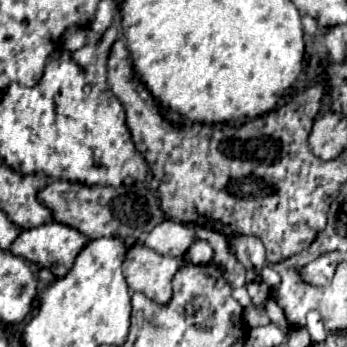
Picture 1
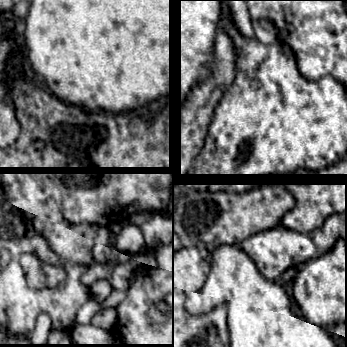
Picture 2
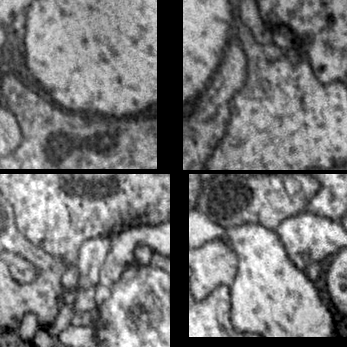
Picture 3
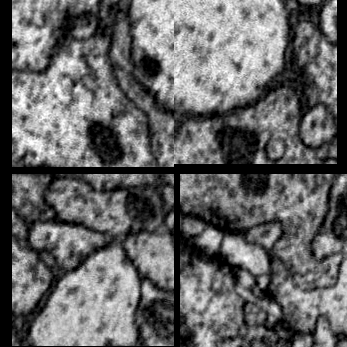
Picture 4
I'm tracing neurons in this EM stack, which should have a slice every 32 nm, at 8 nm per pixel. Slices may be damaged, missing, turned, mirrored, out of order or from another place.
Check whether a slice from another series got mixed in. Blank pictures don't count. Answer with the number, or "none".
none

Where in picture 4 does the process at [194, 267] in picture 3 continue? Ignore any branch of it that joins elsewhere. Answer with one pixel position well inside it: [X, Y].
[155, 255]

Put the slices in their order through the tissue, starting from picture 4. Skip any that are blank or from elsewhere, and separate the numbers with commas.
4, 2, 1, 3

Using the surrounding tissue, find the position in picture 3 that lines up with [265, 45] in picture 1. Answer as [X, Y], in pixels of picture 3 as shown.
[64, 40]

